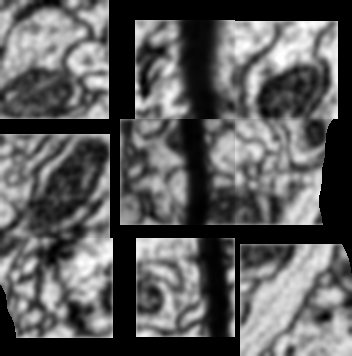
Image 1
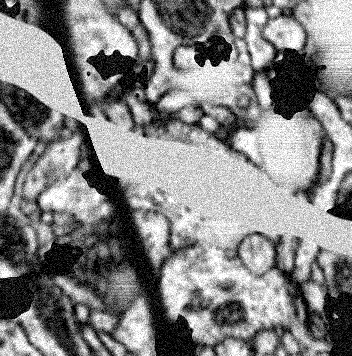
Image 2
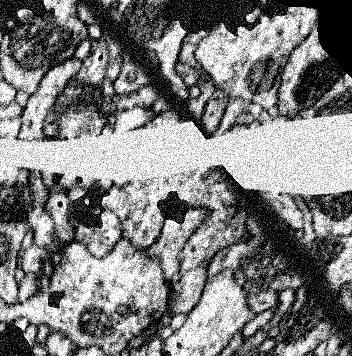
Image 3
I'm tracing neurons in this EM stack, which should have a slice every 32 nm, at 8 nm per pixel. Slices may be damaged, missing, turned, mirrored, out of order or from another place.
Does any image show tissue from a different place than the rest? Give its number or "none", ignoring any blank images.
none

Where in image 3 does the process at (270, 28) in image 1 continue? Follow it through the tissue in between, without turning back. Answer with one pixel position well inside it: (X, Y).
(248, 49)

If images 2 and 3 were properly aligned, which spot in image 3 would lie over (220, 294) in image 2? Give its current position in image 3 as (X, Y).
(107, 300)

